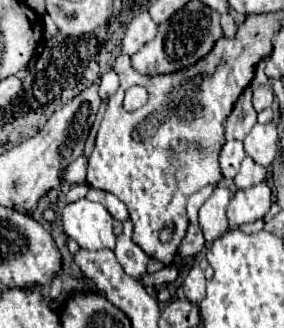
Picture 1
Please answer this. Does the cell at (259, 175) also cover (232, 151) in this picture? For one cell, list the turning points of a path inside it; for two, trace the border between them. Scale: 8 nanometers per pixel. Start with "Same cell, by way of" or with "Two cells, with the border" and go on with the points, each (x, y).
Two cells, with the border (234, 180), (235, 176), (238, 174), (238, 171), (240, 170), (242, 161), (246, 158), (246, 156)

